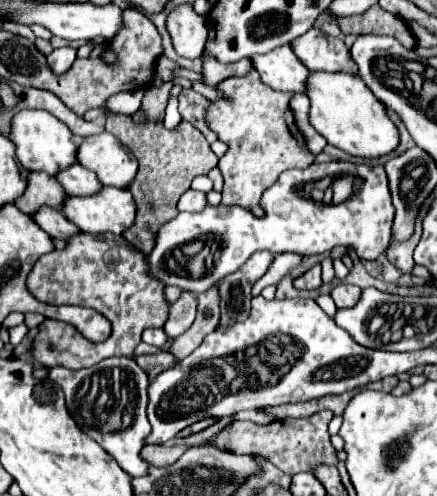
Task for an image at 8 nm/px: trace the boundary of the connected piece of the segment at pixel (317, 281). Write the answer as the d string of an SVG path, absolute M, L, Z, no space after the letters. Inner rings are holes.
M313 265L305 275L293 281L295 289L319 289L321 287L321 265Z

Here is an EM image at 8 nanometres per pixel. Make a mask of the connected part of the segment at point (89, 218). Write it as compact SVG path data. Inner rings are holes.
M103 187L101 195L93 195L89 199L69 197L63 213L69 221L77 223L83 233L121 235L133 225L137 217L137 207L129 191Z

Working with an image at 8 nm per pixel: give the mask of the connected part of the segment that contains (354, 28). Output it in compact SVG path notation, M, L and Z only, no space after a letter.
M377 3L361 15L341 17L339 27L343 33L353 33L353 35L363 35L363 33L391 35L407 49L413 49L417 44L405 21L393 13L385 13L385 9L381 9Z

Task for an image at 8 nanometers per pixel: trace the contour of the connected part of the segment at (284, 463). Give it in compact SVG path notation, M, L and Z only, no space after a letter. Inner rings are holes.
M315 413L311 417L303 419L283 419L283 421L273 421L271 425L255 425L251 421L235 419L231 425L227 425L221 433L217 433L211 439L211 445L235 453L235 455L265 455L271 459L271 463L281 469L287 475L295 475L301 471L313 473L319 465L337 465L337 451L331 445L327 425L331 421L333 413Z

